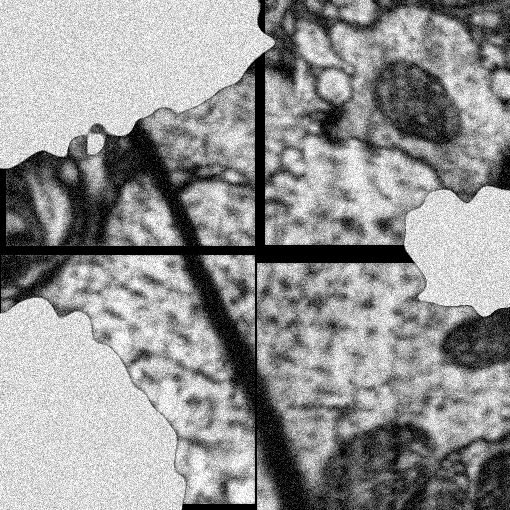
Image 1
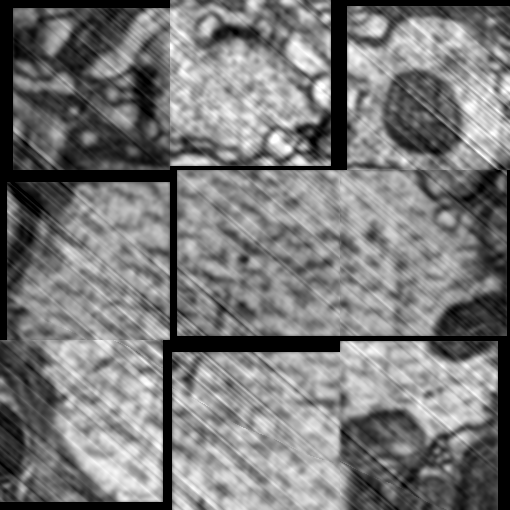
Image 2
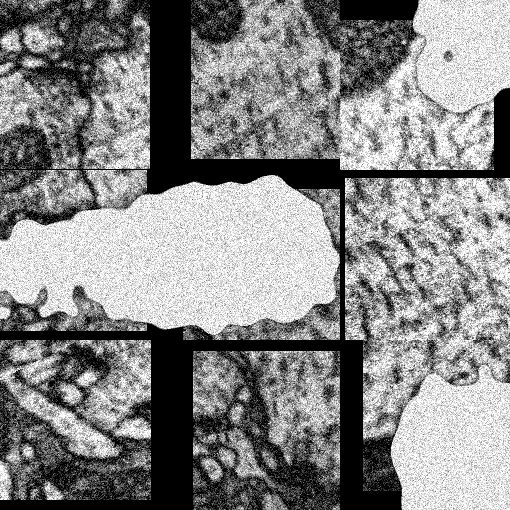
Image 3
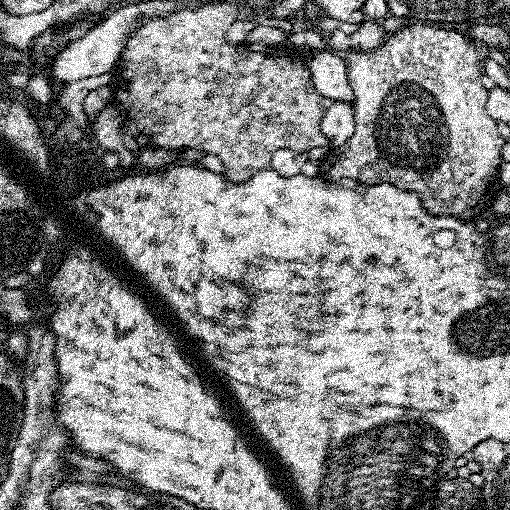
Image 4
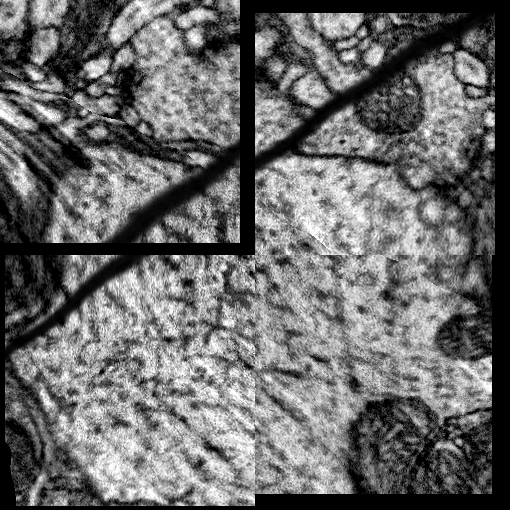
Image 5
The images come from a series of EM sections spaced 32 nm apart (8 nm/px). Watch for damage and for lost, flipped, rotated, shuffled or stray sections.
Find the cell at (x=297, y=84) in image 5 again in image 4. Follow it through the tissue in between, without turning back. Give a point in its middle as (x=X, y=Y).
(x=330, y=73)

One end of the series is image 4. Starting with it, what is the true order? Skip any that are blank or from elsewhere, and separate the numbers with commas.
4, 1, 2, 5, 3

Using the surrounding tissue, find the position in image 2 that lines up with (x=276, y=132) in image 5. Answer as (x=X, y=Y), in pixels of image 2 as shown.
(x=275, y=102)

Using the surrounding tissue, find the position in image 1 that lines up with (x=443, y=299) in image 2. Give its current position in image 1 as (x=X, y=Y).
(x=445, y=316)

